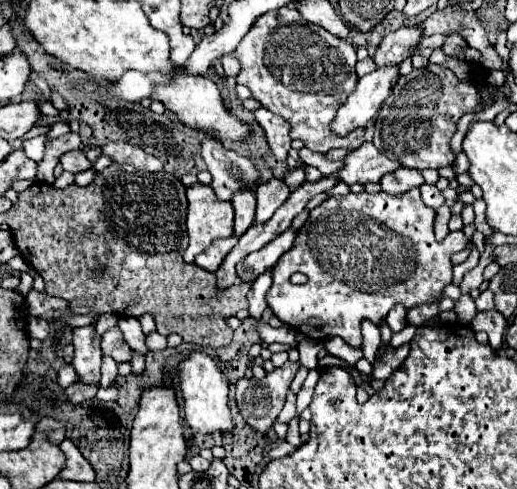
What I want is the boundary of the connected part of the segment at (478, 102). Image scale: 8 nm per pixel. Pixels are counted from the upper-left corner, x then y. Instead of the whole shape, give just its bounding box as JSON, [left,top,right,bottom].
[373,63,489,171]

